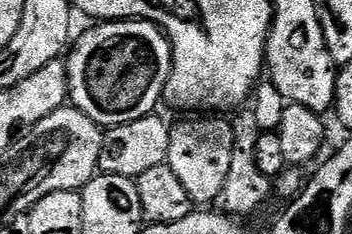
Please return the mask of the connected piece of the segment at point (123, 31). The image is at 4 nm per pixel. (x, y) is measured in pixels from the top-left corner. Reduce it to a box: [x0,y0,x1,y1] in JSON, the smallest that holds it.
[67,19,173,127]

